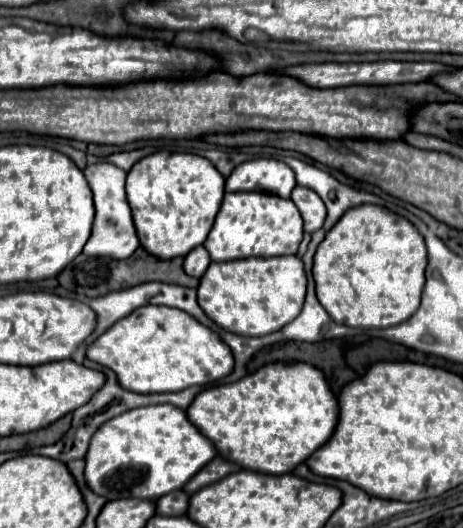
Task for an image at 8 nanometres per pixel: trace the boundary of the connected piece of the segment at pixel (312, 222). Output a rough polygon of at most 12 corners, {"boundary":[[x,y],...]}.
{"boundary":[[294,187],[290,199],[302,213],[304,231],[318,231],[326,207],[312,189]]}

